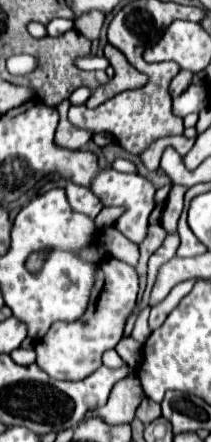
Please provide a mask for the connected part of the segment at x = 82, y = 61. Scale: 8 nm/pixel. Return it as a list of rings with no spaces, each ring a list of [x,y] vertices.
[[[89,54],[89,56],[77,58],[77,60],[75,60],[75,66],[77,66],[79,70],[105,70],[105,68],[109,66],[109,62],[107,62],[103,56]]]

